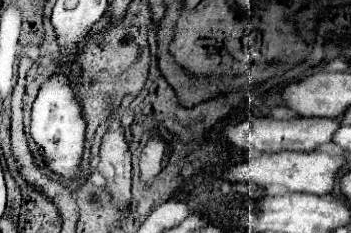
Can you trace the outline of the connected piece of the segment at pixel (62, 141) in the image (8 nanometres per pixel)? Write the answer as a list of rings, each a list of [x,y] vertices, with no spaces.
[[[65,67],[63,73],[53,75],[49,81],[43,83],[43,87],[33,103],[31,137],[37,143],[47,165],[53,169],[53,173],[67,177],[67,179],[77,179],[79,161],[81,161],[81,153],[83,153],[83,141],[85,141],[85,119],[81,113],[77,93],[71,89],[71,81],[67,79],[67,71],[69,71],[69,67]]]

